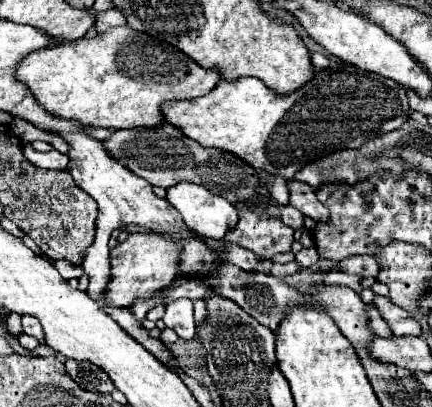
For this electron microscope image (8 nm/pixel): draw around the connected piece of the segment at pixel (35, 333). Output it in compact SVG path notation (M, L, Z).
M24 315L22 317L22 331L28 333L28 335L32 335L32 337L36 337L40 343L46 343L44 341L44 333L42 333L42 325L40 325L38 319L34 319L30 315Z

